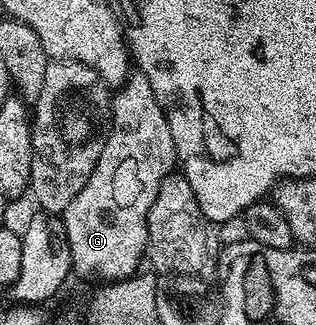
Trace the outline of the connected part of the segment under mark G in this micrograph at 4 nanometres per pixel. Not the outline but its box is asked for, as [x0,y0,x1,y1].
[62,74,178,281]

